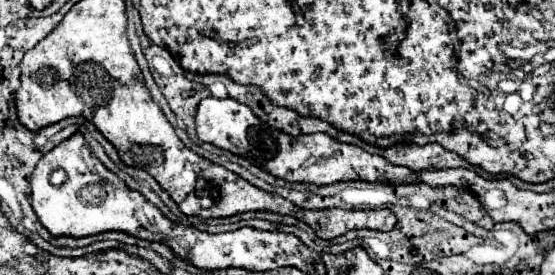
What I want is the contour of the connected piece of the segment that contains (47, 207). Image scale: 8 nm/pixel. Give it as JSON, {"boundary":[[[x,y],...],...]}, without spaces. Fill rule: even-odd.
{"boundary":[[[74,133],[70,139],[56,145],[52,151],[48,151],[36,165],[32,177],[32,207],[40,219],[40,223],[48,229],[52,237],[88,237],[98,235],[104,231],[122,231],[138,239],[146,241],[160,241],[164,245],[170,245],[176,251],[184,251],[186,243],[182,241],[182,229],[168,221],[158,207],[148,203],[142,193],[132,191],[126,187],[126,183],[108,171],[98,157],[92,153],[90,145],[84,141],[82,133]],[[56,169],[64,169],[68,179],[56,187],[50,183],[50,175]]]}

